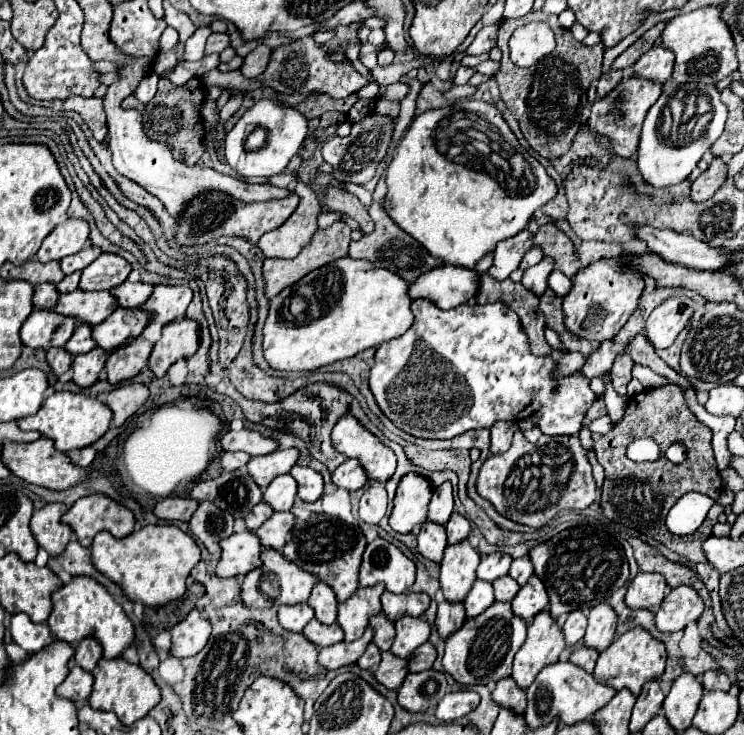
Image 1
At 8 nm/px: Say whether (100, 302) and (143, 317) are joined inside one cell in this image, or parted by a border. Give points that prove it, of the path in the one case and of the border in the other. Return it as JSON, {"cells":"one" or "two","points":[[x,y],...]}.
{"cells":"two","points":[[93,327],[100,325],[100,322],[104,322],[119,307]]}

